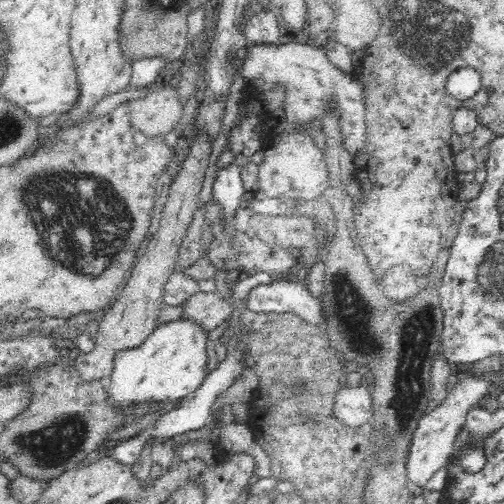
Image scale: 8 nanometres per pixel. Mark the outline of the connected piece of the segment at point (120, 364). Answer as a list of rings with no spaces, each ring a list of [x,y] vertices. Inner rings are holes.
[[[179,317],[168,324],[160,324],[142,346],[117,354],[110,377],[112,401],[130,403],[139,399],[161,399],[167,409],[173,407],[204,382],[212,353],[208,331],[197,319]]]

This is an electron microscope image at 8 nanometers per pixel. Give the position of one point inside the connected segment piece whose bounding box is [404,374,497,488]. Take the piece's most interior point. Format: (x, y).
(431, 444)

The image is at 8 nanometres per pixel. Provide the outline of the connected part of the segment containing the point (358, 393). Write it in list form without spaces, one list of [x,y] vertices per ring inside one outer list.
[[[341,388],[336,391],[333,414],[345,426],[358,428],[372,421],[373,398],[371,388]]]

